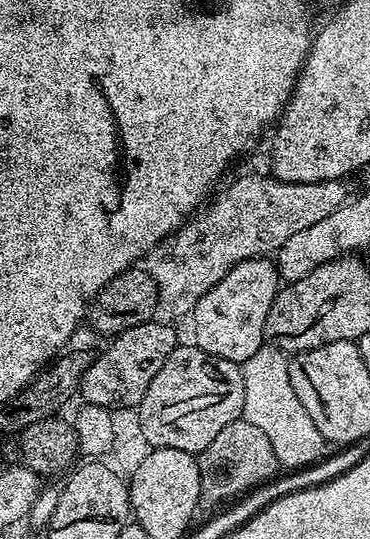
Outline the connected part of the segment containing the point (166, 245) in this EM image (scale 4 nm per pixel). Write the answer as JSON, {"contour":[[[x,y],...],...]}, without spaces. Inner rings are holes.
{"contour":[[[266,174],[241,176],[227,184],[204,205],[203,210],[186,220],[177,231],[166,236],[145,256],[143,267],[151,274],[157,287],[158,305],[173,316],[188,317],[199,298],[203,298],[203,294],[207,294],[207,290],[211,290],[211,286],[215,286],[215,282],[222,280],[235,266],[244,260],[256,260],[276,253],[283,242],[291,238],[291,234],[299,234],[299,230],[315,226],[315,222],[323,222],[327,214],[335,214],[335,210],[342,208],[351,196],[344,179],[292,184]]]}

